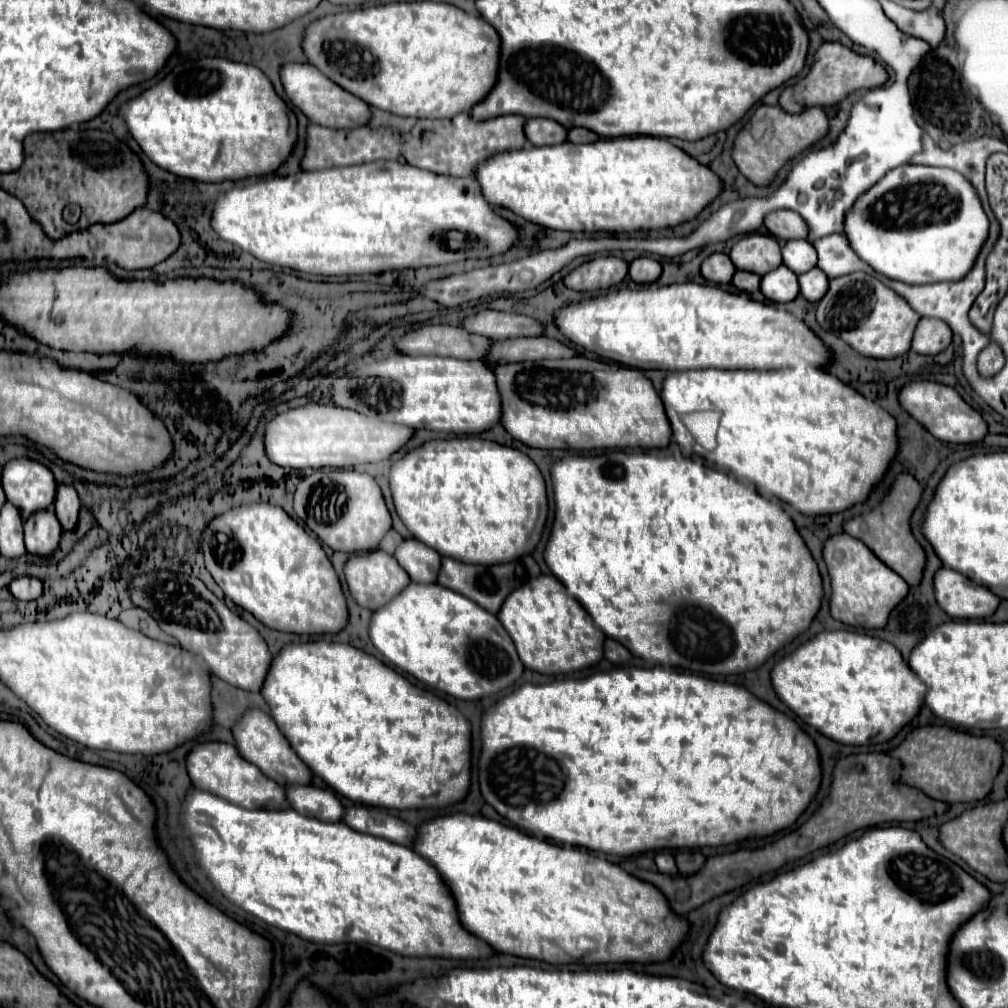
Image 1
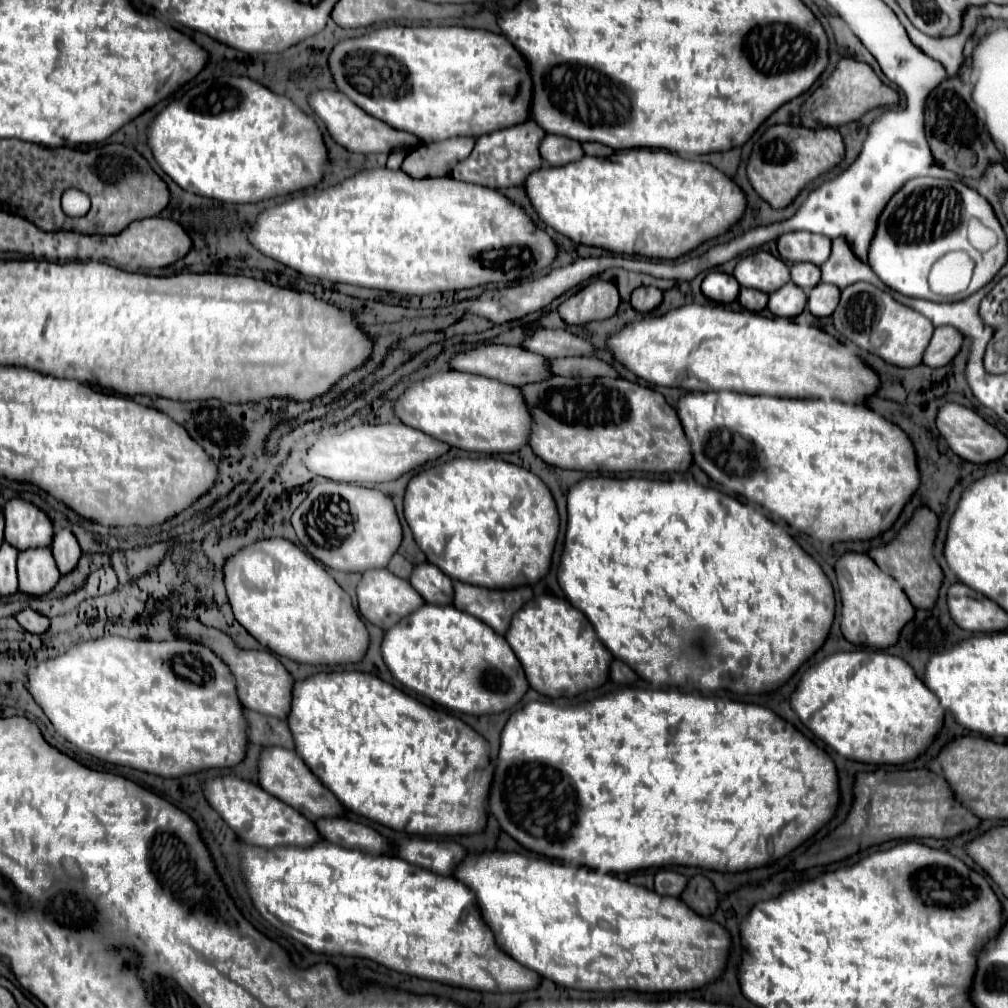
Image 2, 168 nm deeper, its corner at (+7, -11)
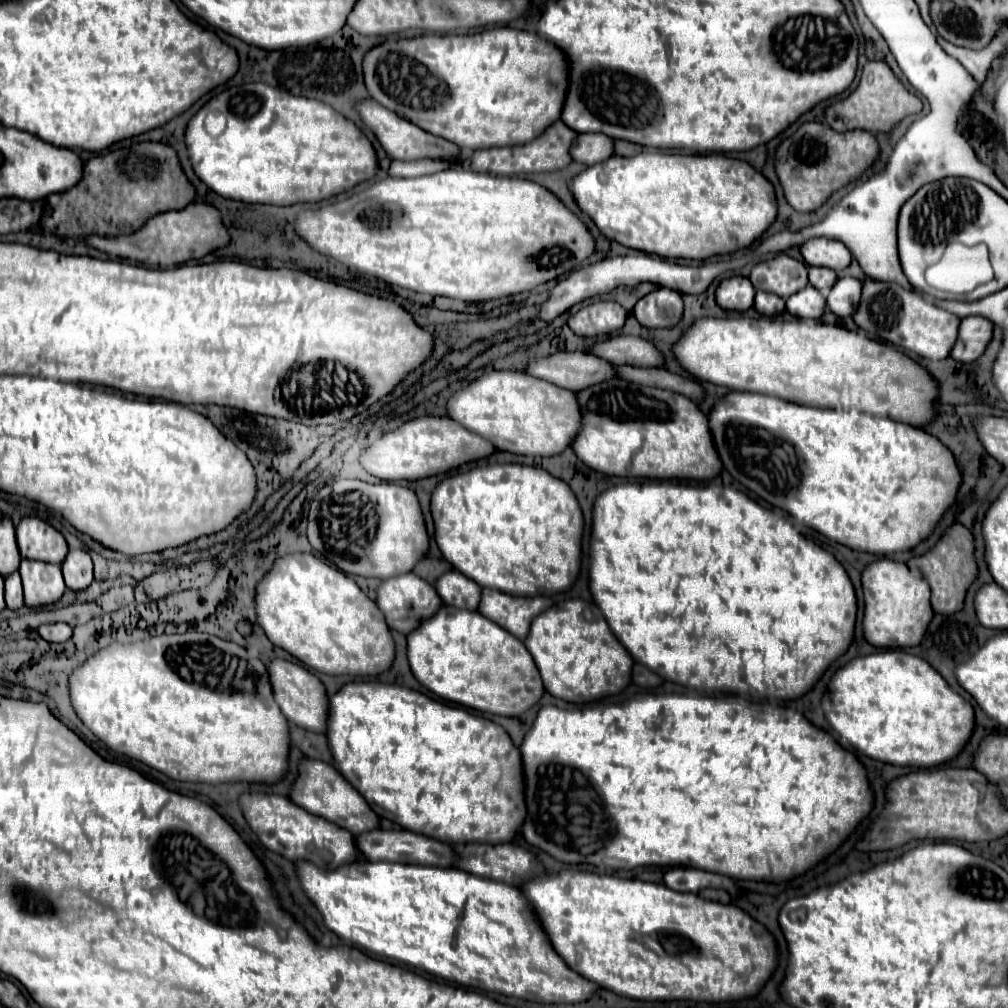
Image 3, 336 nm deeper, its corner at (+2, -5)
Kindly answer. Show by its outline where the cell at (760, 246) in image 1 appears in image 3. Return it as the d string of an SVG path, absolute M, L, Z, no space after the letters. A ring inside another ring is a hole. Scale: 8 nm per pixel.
M778 254L766 262L760 262L750 272L750 282L756 290L778 294L780 298L792 296L800 288L808 286L806 264L786 254Z

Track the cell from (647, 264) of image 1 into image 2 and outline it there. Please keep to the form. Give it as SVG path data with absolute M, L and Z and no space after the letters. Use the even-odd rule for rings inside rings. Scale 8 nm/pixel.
M639 288L631 296L633 310L637 310L641 314L647 314L647 312L655 310L661 302L663 302L663 292L657 290L657 288Z

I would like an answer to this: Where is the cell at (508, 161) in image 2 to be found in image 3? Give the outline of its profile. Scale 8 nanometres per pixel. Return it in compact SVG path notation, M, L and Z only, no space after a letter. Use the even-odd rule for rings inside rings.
M556 120L550 124L538 138L532 142L526 142L522 146L492 146L492 148L482 148L474 150L470 156L470 168L480 174L492 174L492 176L520 176L520 174L530 174L530 172L552 172L566 168L570 164L570 142L574 140L576 132L566 128L562 120Z

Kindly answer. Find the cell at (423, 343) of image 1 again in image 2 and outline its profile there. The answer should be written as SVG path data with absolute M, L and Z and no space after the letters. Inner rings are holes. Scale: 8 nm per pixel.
M481 346L477 350L469 350L463 352L459 356L455 356L453 360L453 368L459 372L473 372L473 374L481 374L511 386L525 386L529 382L541 382L545 378L551 378L553 374L549 374L549 370L545 370L545 362L549 362L549 358L541 356L541 354L533 354L525 348L519 346Z

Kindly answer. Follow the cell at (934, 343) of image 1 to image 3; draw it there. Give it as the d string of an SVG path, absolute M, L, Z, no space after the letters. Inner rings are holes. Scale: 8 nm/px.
M982 316L962 318L958 328L958 338L950 350L950 356L958 362L974 362L992 338L990 320Z

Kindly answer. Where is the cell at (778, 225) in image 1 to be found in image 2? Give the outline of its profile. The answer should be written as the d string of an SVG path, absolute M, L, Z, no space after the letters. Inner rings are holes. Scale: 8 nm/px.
M793 232L785 234L777 240L779 254L787 262L813 262L815 266L821 266L825 258L829 258L831 250L831 238L825 238L821 234L811 232Z

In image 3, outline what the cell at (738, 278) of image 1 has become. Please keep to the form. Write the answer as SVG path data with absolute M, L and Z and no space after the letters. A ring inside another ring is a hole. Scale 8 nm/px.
M758 290L756 296L754 296L754 308L760 314L776 316L776 314L782 314L784 312L784 300L780 296L776 296L776 294L768 294L768 292Z

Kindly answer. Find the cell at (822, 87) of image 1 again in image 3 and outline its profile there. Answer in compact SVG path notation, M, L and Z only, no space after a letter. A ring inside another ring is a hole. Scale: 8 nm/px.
M868 62L862 70L862 78L856 86L856 90L846 96L844 100L838 100L830 104L824 110L826 124L836 132L846 130L868 130L868 132L890 132L896 122L900 122L908 114L916 114L922 110L922 102L910 94L902 82L894 76L894 72L884 62Z

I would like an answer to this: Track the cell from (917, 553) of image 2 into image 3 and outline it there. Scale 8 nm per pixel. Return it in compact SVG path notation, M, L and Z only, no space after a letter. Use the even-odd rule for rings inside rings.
M960 522L950 524L944 534L940 536L940 540L936 542L934 548L930 548L926 554L910 558L906 562L906 566L912 572L920 572L924 576L924 580L930 586L930 602L932 602L932 610L938 614L952 614L956 610L962 608L964 602L964 594L968 590L968 586L972 584L972 580L976 578L976 562L972 558L974 554L974 544L972 544L972 534L966 526L962 526Z

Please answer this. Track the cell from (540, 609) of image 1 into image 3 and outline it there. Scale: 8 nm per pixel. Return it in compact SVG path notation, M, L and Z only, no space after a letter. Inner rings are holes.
M564 600L542 614L538 614L530 632L524 638L524 646L532 654L546 692L566 702L592 702L608 694L616 694L630 682L632 656L610 632L604 616L592 604L592 612L586 610L590 604L584 600Z

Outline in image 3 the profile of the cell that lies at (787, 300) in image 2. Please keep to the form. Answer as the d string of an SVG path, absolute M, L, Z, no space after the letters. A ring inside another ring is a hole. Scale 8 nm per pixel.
M806 286L800 292L786 298L786 310L798 318L820 318L824 310L824 296L818 290Z

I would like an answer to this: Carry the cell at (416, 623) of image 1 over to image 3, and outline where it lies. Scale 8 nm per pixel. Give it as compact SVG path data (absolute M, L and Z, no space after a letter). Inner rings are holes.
M442 606L434 616L406 634L412 674L430 692L480 712L518 716L538 702L544 692L538 668L516 636L486 620L480 612Z

